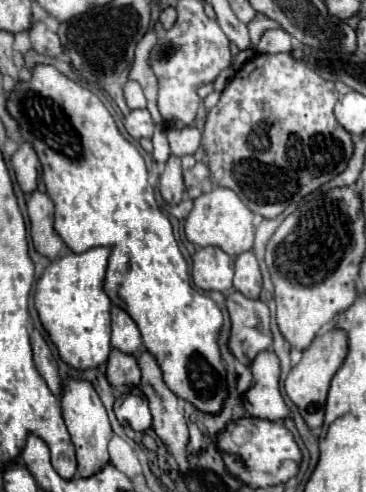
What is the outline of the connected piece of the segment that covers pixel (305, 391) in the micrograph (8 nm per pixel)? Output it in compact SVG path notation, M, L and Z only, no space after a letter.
M330 329L326 333L320 333L320 335L314 337L310 347L302 351L300 363L296 367L292 367L292 371L288 373L288 377L284 381L284 389L286 389L288 397L294 401L294 405L298 407L300 415L304 417L304 421L308 423L310 429L322 427L328 387L330 387L330 381L332 381L334 373L344 363L346 355L348 355L348 335L346 335L346 331Z

